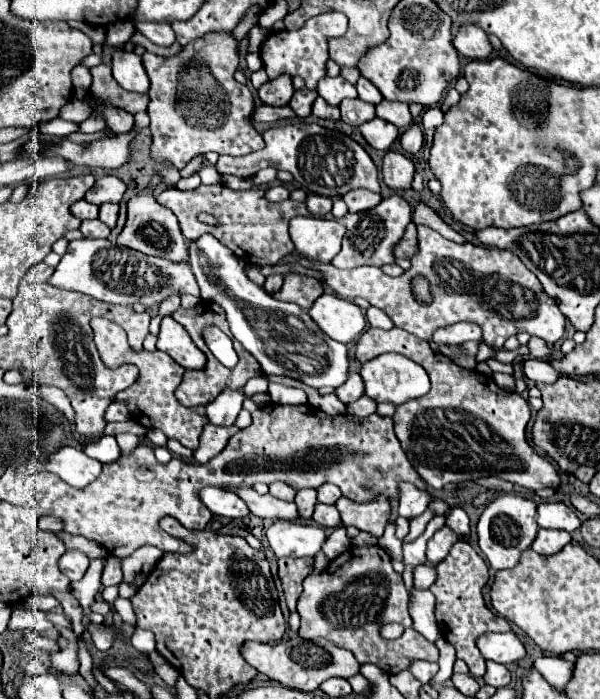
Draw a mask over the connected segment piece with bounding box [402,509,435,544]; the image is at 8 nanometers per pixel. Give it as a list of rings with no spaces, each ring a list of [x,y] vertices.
[[[427,509],[421,516],[410,521],[410,531],[402,540],[402,543],[409,543],[418,538],[425,530],[428,522],[435,516],[435,513]]]

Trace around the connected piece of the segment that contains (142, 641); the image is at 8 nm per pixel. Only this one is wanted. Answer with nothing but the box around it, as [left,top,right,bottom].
[132,627,154,653]

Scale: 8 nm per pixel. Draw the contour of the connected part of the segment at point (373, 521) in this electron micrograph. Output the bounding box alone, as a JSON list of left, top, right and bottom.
[336,495,390,537]

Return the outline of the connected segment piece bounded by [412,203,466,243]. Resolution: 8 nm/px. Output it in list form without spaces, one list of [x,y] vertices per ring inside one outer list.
[[[416,203],[416,205],[414,205],[412,223],[416,223],[416,225],[428,225],[428,227],[432,227],[434,231],[438,231],[442,237],[446,237],[446,239],[450,239],[450,241],[454,241],[454,243],[466,243],[466,239],[464,239],[458,231],[454,231],[454,229],[452,229],[432,207],[428,207],[426,203]]]

